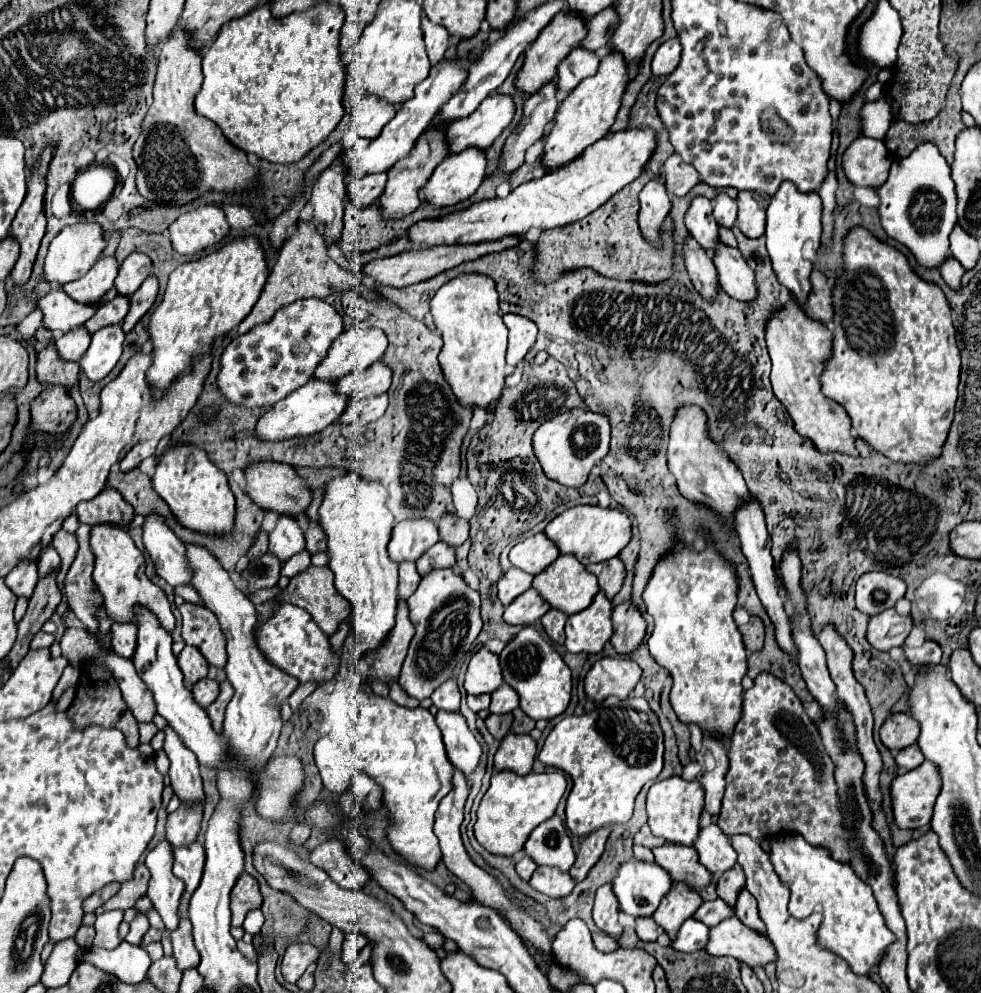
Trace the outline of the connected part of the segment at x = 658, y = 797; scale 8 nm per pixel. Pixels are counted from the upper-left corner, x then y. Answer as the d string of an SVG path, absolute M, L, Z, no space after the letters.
M680 776L658 780L648 790L648 800L646 800L648 826L654 832L654 836L662 836L662 838L666 838L668 842L674 842L674 844L692 846L698 832L700 832L698 820L700 820L700 814L702 814L702 806L704 806L704 790L698 784L698 780L686 782Z

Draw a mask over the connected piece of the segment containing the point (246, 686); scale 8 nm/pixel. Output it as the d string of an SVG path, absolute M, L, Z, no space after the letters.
M186 546L186 556L190 560L190 566L194 568L194 580L192 586L198 590L198 594L204 598L206 608L210 608L220 626L226 634L226 650L228 650L228 664L226 674L230 684L234 686L234 698L226 708L226 720L224 720L224 736L228 738L230 752L234 758L238 758L244 766L254 764L254 768L262 768L262 764L272 756L276 748L276 740L280 736L282 718L280 718L280 704L284 704L290 694L298 688L298 680L294 680L290 674L282 672L278 666L270 664L266 656L262 656L258 644L256 644L256 610L254 604L246 594L236 590L234 582L230 580L230 574L218 564L218 560L200 546Z

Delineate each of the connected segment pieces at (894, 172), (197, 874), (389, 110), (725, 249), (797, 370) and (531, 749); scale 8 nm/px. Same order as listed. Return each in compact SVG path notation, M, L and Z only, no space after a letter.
M930 142L920 144L908 158L890 168L888 180L876 190L880 196L880 220L890 238L904 244L916 262L934 270L952 258L950 232L956 224L956 190L950 178L950 166Z
M192 842L190 846L174 848L174 876L184 880L186 890L182 896L179 907L179 916L186 916L189 909L189 901L198 888L198 880L202 878L202 868L204 868L204 846L200 842Z
M366 96L352 108L350 130L360 138L374 140L378 138L380 130L388 124L388 120L394 118L394 114L394 106L378 100L376 96Z
M720 244L714 266L720 276L720 286L730 298L740 302L754 302L758 298L754 270L746 264L740 250Z
M790 300L768 320L766 344L772 358L772 390L774 396L786 406L794 428L810 442L814 442L820 452L846 452L848 456L858 456L854 436L850 432L850 418L840 404L822 396L820 390L822 368L830 358L832 332L822 322L810 320L804 310L794 300Z
M508 732L494 756L494 768L512 770L520 776L526 776L532 770L534 756L536 756L536 742L528 734Z

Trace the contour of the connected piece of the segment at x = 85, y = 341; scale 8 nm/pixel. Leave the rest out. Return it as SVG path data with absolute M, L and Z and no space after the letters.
M82 326L66 332L62 338L56 340L58 356L64 362L78 362L84 356L84 352L88 350L88 346L90 346L90 336L88 336L86 328L82 328Z

